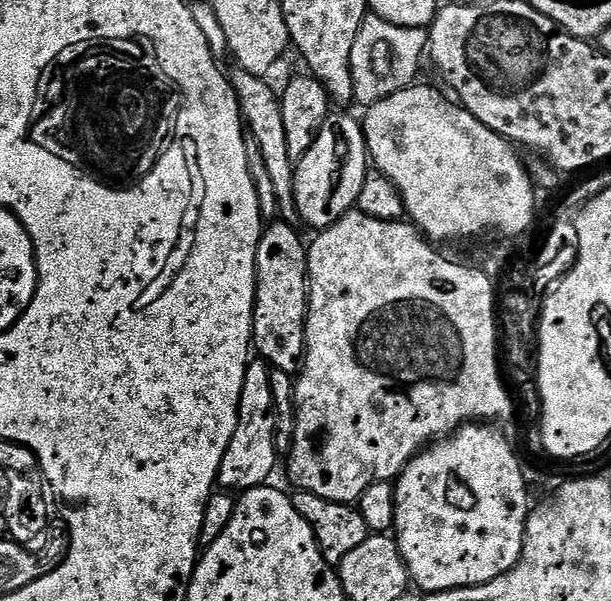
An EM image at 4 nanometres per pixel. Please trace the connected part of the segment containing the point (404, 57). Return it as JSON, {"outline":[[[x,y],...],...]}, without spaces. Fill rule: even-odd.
{"outline":[[[366,17],[360,24],[356,44],[352,44],[352,84],[354,102],[369,108],[380,100],[415,85],[422,58],[428,54],[428,34],[425,29],[388,24],[382,18]]]}

